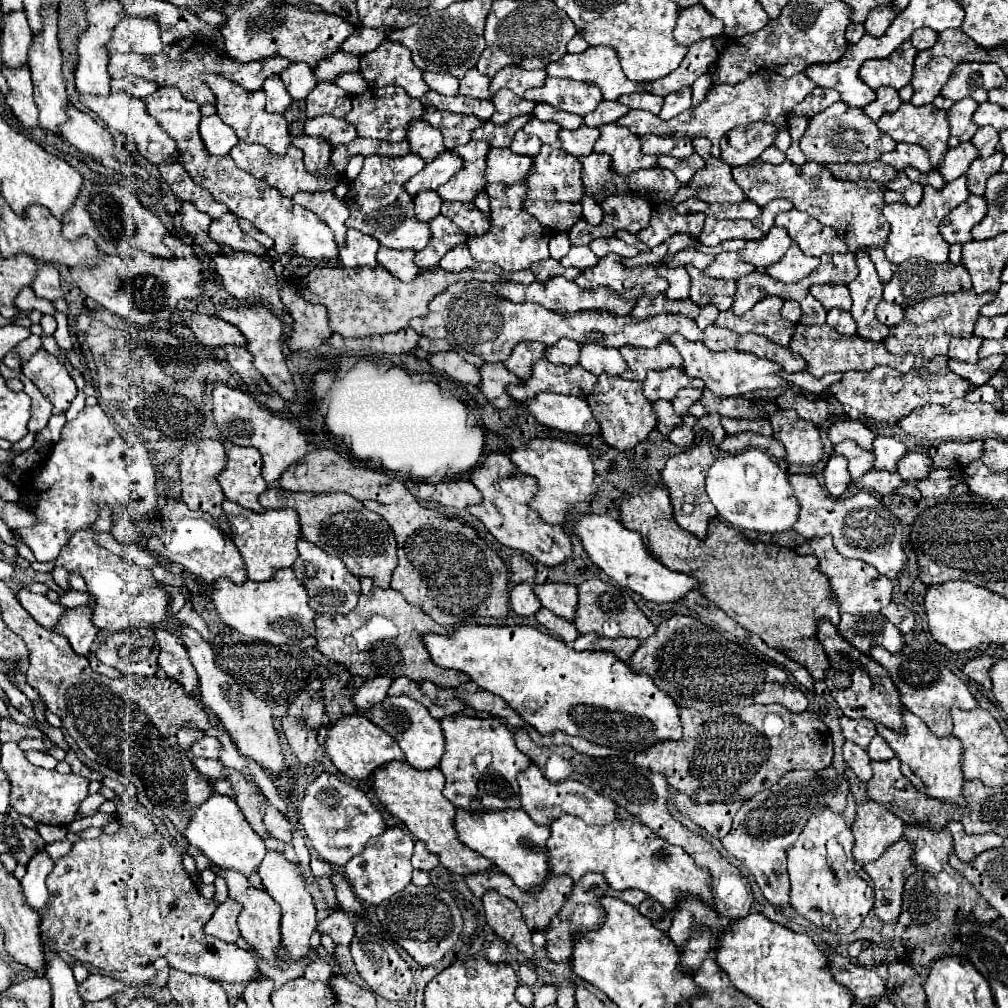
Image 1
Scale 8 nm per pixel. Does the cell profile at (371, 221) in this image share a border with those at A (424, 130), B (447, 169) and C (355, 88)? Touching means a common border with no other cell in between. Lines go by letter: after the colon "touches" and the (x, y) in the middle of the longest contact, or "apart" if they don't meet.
A: touches (418, 156)
B: touches (411, 178)
C: apart

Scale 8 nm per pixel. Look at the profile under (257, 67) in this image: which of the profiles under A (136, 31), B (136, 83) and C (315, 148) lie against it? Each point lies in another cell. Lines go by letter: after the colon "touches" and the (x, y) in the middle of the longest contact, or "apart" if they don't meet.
A: touches (138, 52)
B: touches (136, 76)
C: apart

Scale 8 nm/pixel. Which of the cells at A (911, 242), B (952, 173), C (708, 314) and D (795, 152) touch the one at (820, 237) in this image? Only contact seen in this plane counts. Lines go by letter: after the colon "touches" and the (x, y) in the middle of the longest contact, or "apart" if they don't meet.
A: apart
B: apart
C: apart
D: apart

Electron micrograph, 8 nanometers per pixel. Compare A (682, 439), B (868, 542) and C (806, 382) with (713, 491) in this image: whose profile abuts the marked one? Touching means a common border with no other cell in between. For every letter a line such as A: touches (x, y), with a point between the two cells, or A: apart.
A: apart
B: touches (796, 500)
C: apart

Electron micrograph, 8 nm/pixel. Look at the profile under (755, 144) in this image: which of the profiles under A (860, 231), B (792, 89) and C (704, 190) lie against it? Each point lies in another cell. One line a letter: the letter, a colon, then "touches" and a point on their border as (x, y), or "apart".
A: touches (745, 164)
B: touches (746, 125)
C: touches (725, 162)

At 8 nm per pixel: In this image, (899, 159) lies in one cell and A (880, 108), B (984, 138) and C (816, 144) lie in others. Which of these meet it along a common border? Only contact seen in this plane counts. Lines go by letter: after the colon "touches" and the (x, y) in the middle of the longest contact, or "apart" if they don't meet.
A: apart
B: apart
C: touches (888, 151)

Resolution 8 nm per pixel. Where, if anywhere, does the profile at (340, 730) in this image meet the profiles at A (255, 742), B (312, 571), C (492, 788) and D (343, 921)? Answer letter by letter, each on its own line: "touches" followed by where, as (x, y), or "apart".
A: apart
B: apart
C: apart
D: apart

